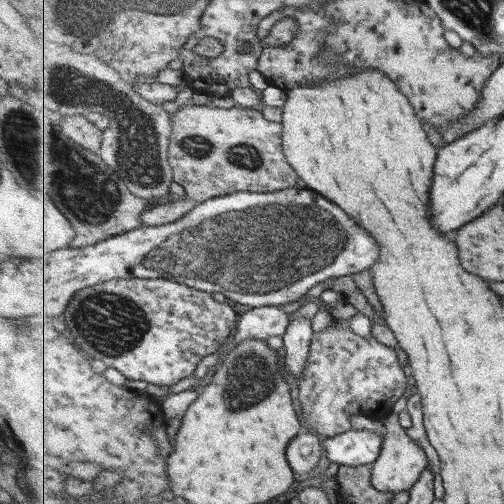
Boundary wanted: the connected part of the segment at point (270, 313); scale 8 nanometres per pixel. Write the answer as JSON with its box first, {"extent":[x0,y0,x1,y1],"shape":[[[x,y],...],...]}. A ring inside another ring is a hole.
{"extent":[234,306,291,344],"shape":[[[277,306],[251,308],[241,314],[241,320],[238,320],[234,344],[241,344],[248,338],[267,340],[271,336],[283,337],[291,323],[289,314]]]}

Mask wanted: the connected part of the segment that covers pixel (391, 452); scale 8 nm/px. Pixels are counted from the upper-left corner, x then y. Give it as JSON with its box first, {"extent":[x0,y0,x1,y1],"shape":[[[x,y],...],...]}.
{"extent":[371,385,429,494],"shape":[[[415,385],[407,386],[405,394],[393,404],[391,412],[385,417],[380,418],[381,424],[385,430],[383,436],[385,436],[385,443],[381,448],[381,455],[375,463],[371,465],[372,468],[372,483],[377,490],[384,493],[397,494],[399,492],[411,491],[413,485],[421,479],[423,472],[427,470],[429,466],[429,458],[425,454],[425,450],[420,448],[417,442],[411,440],[411,436],[407,436],[407,430],[399,424],[401,420],[401,410],[405,408],[405,403],[412,393],[417,393]]]}

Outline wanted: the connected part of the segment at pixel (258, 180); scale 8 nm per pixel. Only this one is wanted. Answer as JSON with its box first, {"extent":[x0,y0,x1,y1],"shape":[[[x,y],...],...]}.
{"extent":[169,103,300,203],"shape":[[[188,103],[172,116],[172,125],[169,162],[174,172],[174,182],[184,187],[186,196],[197,203],[233,192],[265,193],[297,187],[300,176],[296,168],[288,162],[283,149],[284,125],[269,120],[259,108],[234,106],[223,110],[211,104],[193,106]]]}

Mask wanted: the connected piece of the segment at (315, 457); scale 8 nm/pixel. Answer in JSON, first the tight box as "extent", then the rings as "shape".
{"extent":[287,431,323,475],"shape":[[[302,431],[287,448],[288,462],[293,471],[304,475],[315,470],[319,466],[320,450],[323,458],[323,443],[319,441],[319,436]]]}

